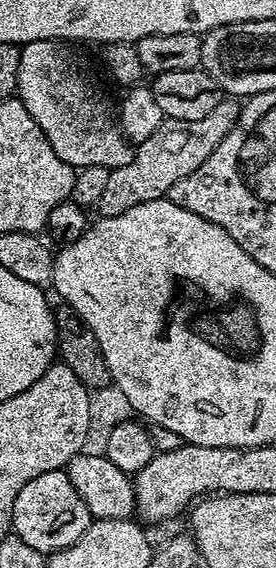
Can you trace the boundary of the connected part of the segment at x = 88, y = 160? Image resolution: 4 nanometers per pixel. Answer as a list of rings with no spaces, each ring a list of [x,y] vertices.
[[[56,39],[20,46],[16,98],[43,130],[51,149],[74,169],[104,167],[113,170],[133,159],[134,148],[97,89],[80,55],[70,44]]]

